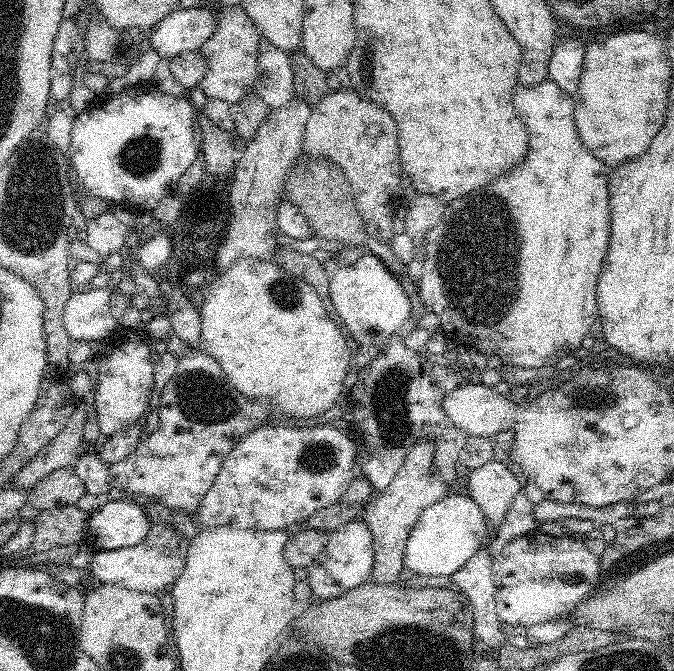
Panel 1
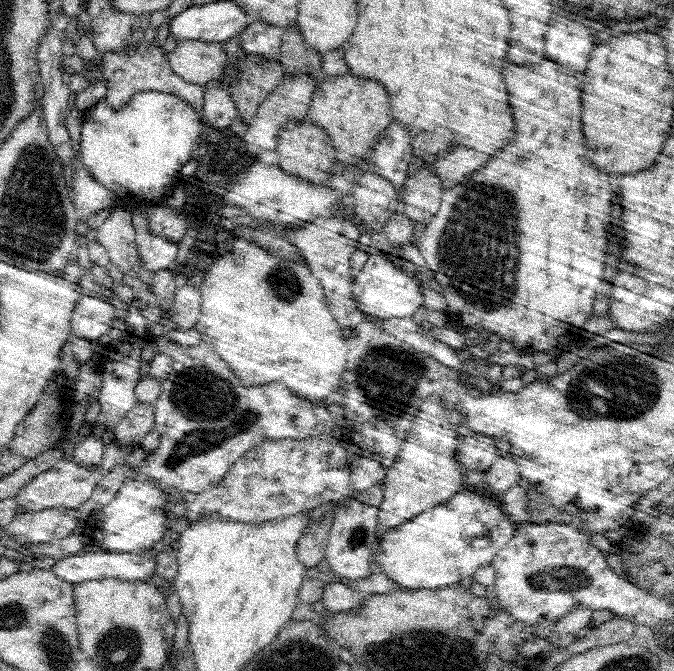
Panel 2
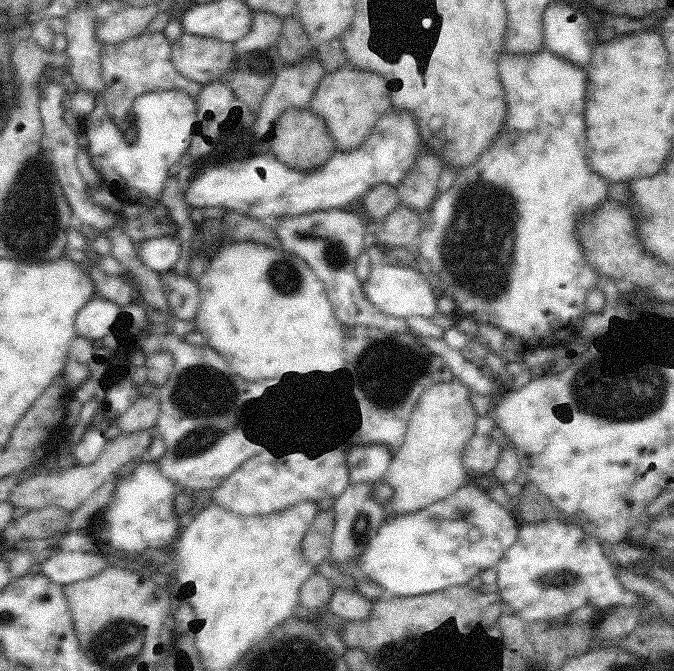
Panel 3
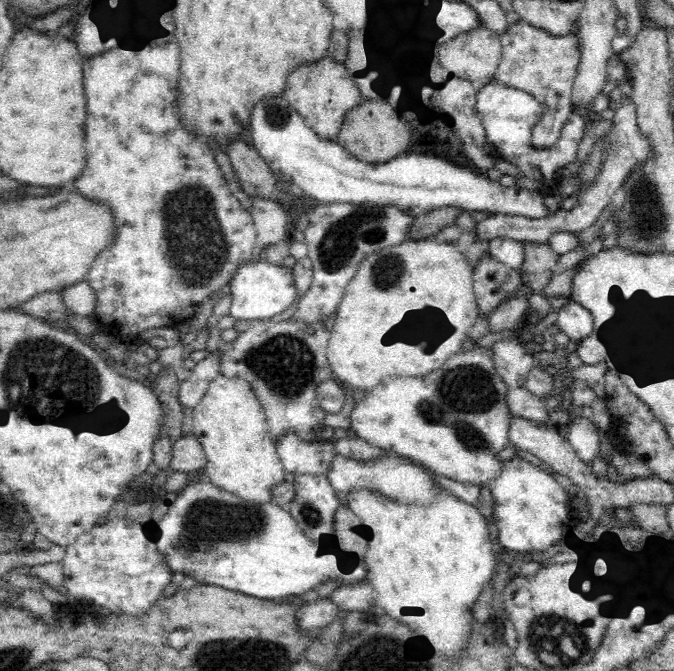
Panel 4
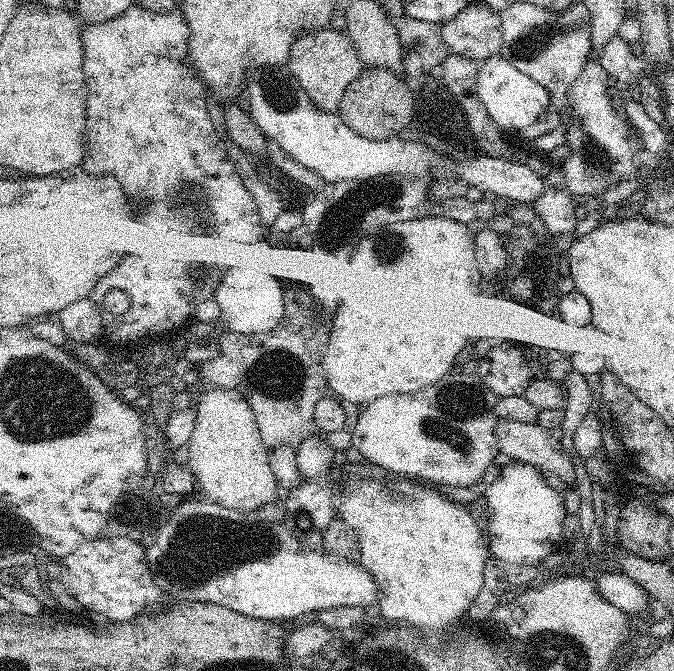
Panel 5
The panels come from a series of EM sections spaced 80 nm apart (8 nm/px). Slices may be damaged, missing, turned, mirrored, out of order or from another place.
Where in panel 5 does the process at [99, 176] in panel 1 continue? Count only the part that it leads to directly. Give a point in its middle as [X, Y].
[512, 99]

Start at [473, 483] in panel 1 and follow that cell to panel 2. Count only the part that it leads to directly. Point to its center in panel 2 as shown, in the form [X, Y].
[504, 475]

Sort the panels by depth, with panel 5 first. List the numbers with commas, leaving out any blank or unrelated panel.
5, 4, 3, 2, 1

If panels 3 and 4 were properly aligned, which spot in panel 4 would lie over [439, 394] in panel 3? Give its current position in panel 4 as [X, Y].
[234, 394]

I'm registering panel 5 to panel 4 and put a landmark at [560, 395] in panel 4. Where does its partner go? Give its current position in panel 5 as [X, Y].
[559, 401]

